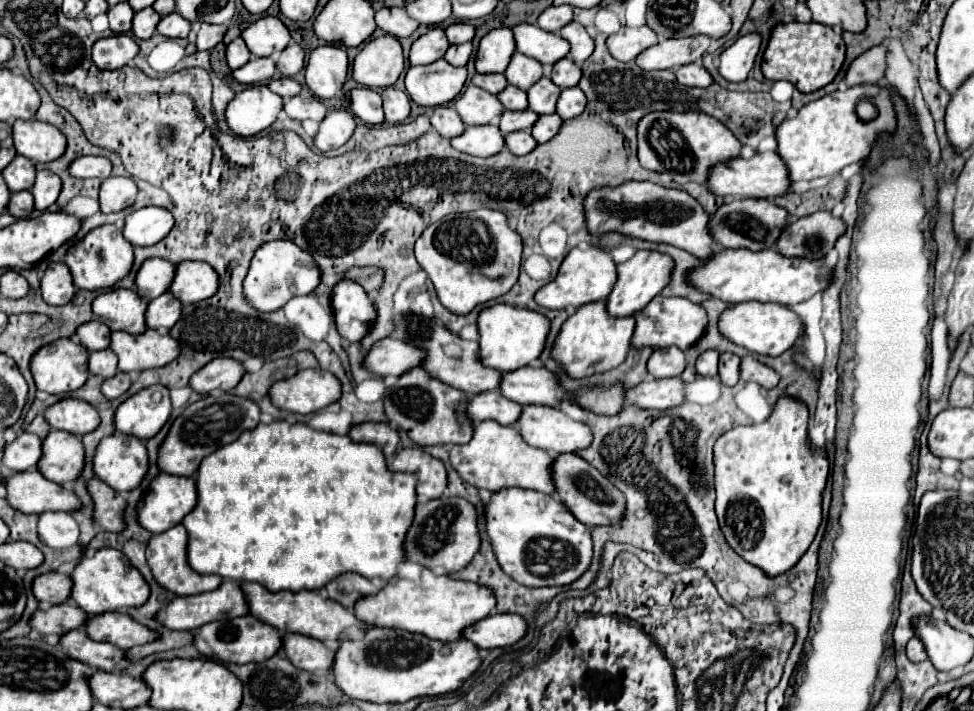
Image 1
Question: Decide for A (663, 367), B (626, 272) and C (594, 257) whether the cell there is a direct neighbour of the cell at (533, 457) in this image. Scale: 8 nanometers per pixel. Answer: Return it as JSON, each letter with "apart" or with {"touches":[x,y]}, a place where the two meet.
{"A":"apart","B":"apart","C":"apart"}

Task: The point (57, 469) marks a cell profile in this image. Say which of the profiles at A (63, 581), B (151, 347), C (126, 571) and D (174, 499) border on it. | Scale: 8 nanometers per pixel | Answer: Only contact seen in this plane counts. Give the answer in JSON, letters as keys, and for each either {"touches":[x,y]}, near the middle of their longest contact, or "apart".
{"A":"apart","B":"apart","C":"apart","D":"apart"}

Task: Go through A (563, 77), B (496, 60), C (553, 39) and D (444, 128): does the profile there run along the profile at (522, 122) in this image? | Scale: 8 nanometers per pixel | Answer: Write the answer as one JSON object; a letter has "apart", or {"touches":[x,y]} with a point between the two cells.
{"A":"apart","B":"apart","C":"apart","D":"apart"}

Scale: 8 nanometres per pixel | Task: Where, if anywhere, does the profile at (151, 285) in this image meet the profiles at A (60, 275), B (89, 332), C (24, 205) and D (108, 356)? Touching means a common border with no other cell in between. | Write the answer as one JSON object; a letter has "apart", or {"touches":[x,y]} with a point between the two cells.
{"A":"apart","B":"apart","C":"apart","D":"apart"}

